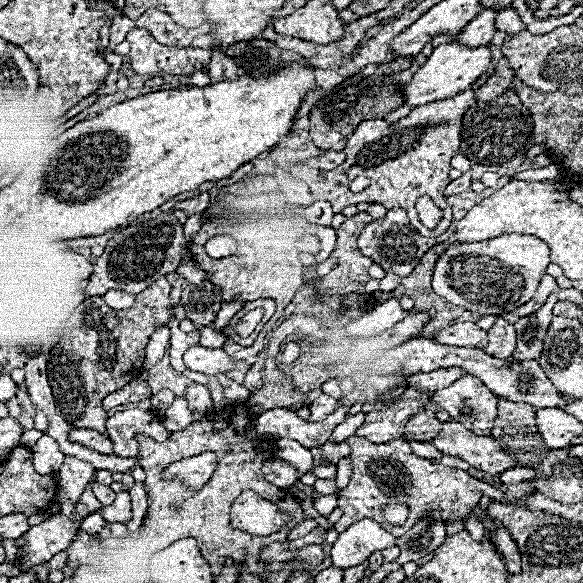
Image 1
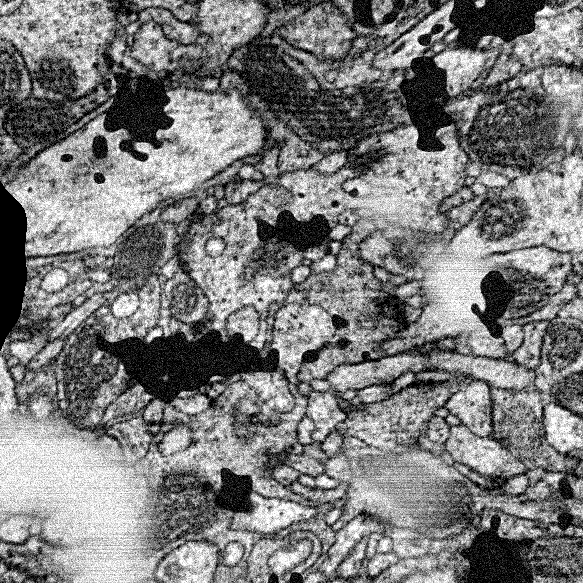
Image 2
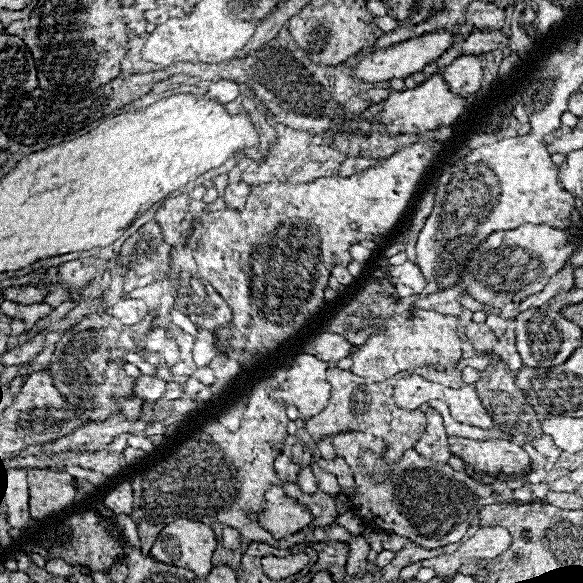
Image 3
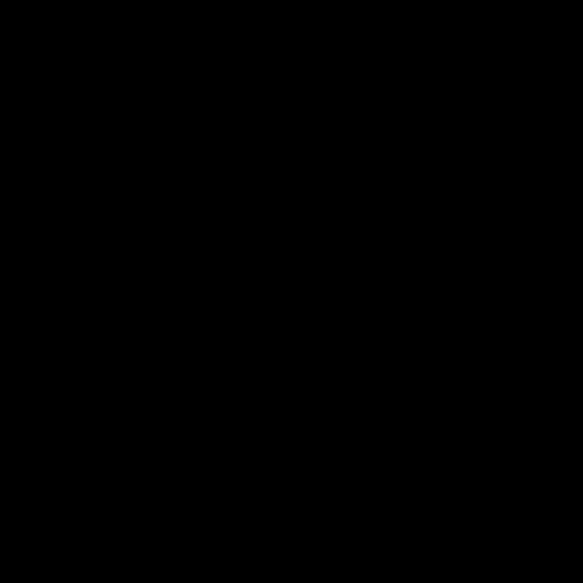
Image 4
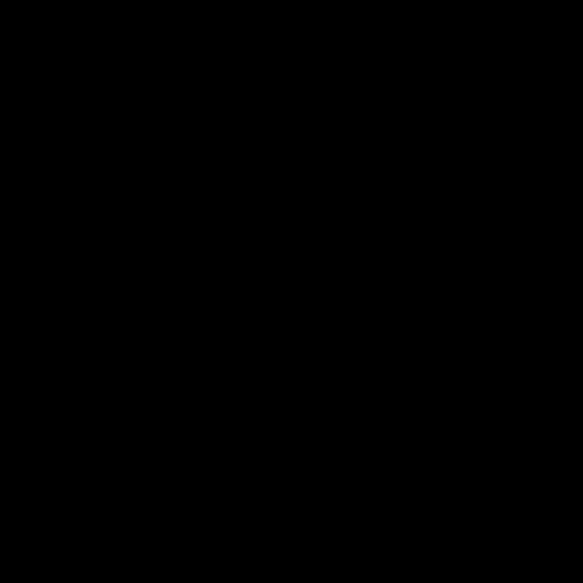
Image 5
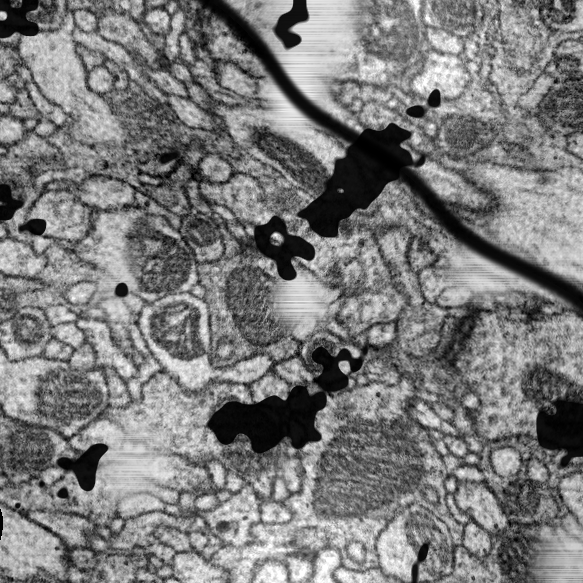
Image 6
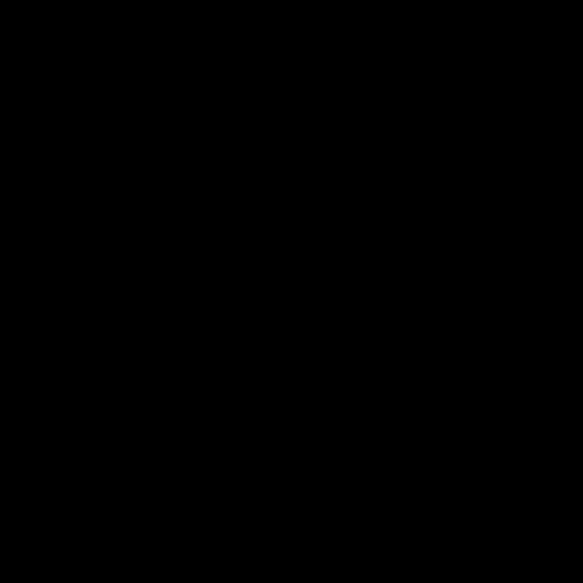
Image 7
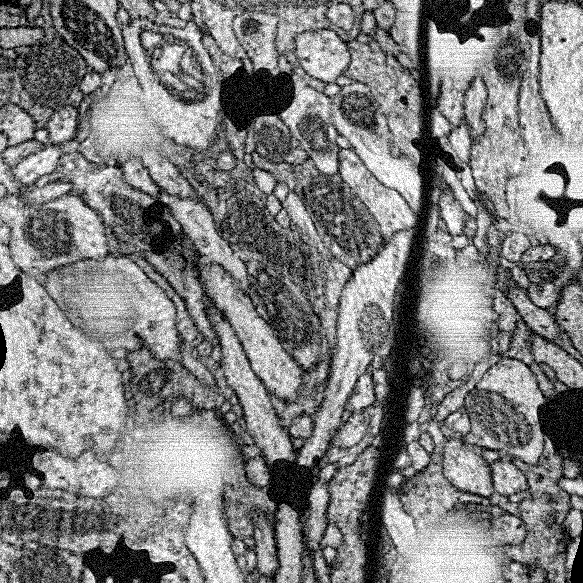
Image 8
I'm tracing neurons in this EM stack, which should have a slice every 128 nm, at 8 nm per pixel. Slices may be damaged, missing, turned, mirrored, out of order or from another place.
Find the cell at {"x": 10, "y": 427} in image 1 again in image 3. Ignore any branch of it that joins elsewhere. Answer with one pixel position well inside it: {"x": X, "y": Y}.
{"x": 16, "y": 488}

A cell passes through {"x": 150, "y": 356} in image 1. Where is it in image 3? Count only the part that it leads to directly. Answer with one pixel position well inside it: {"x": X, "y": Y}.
{"x": 157, "y": 341}

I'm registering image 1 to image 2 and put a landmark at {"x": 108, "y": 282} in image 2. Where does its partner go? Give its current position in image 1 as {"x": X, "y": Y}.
{"x": 98, "y": 279}

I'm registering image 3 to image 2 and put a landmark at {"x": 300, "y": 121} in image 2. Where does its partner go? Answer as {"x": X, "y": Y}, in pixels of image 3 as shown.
{"x": 311, "y": 118}

